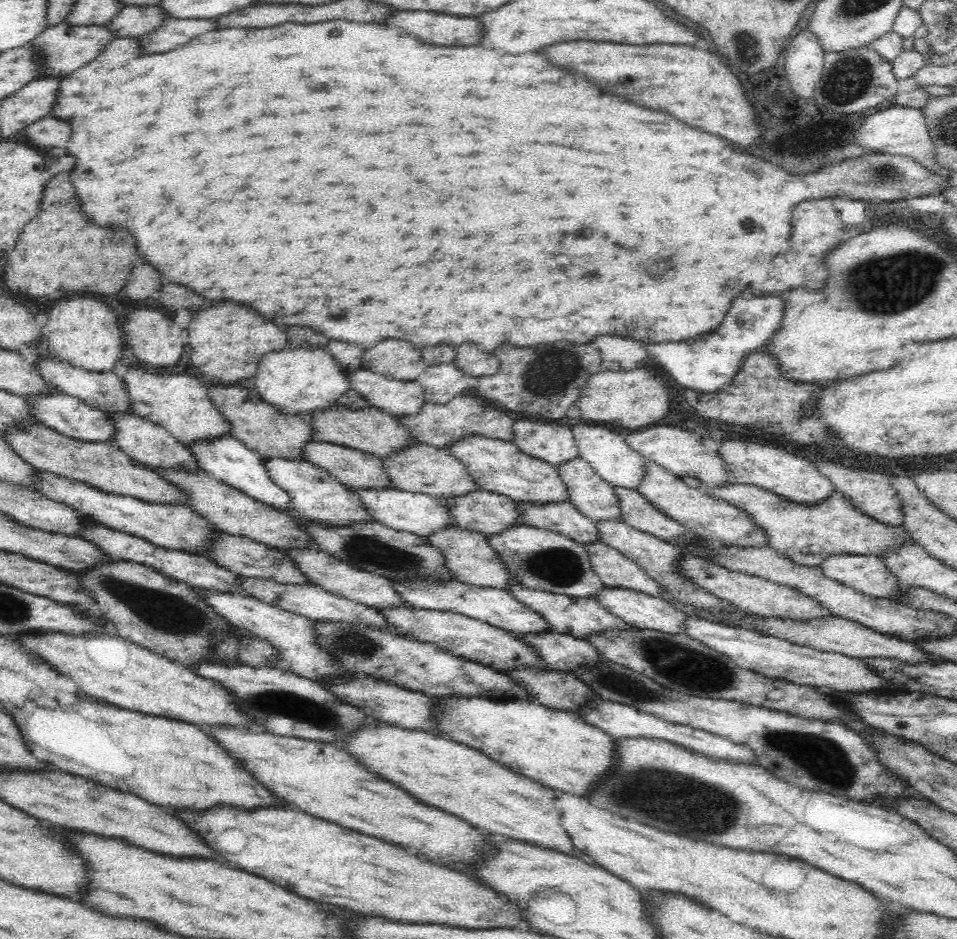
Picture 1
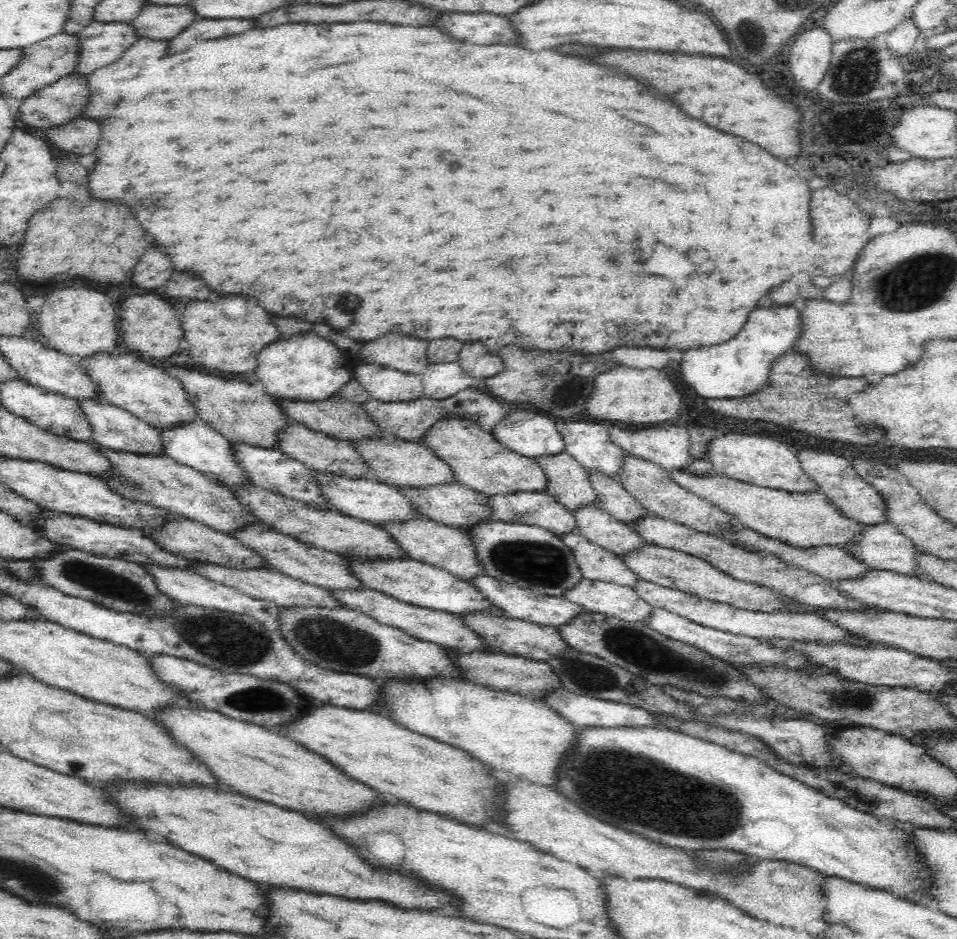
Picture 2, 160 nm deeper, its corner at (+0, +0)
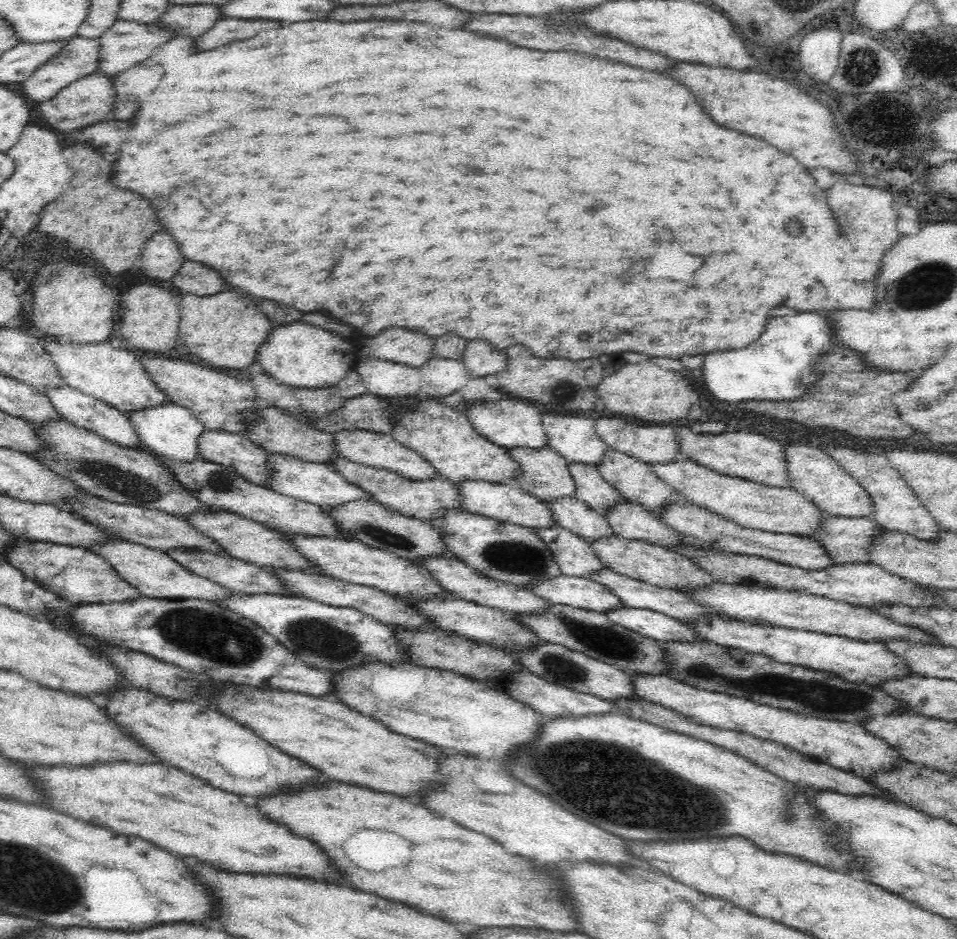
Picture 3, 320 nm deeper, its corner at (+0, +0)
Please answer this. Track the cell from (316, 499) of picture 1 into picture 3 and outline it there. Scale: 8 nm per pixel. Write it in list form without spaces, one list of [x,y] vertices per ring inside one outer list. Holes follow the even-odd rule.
[[[204,428],[196,449],[198,459],[232,467],[248,482],[266,486],[266,452],[244,434]]]

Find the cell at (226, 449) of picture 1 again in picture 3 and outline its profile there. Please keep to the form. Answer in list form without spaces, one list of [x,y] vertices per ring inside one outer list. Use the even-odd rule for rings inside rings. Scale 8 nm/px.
[[[162,402],[160,406],[142,408],[142,410],[134,410],[134,412],[124,412],[124,415],[132,423],[140,442],[160,456],[172,460],[183,460],[184,462],[198,459],[196,446],[198,446],[199,437],[205,426],[189,408],[184,408],[172,402]]]

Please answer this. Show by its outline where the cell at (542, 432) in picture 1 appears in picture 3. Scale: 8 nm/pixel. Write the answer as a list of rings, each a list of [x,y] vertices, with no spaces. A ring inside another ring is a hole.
[[[500,399],[494,400],[489,404],[479,401],[466,406],[463,412],[478,434],[505,450],[521,447],[532,449],[547,447],[547,437],[542,429],[542,423],[540,423],[541,413],[535,407],[522,401]]]

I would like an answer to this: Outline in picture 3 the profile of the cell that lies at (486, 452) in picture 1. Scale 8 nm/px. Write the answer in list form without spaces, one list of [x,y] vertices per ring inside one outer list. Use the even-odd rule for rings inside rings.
[[[417,394],[408,396],[384,397],[386,399],[386,407],[390,409],[392,418],[390,421],[394,423],[393,430],[388,433],[395,442],[402,444],[405,448],[414,450],[426,462],[430,463],[436,469],[437,476],[448,479],[451,483],[460,482],[460,480],[485,480],[486,482],[500,482],[504,478],[512,479],[518,472],[518,464],[510,459],[510,455],[506,453],[504,448],[498,447],[496,444],[489,442],[484,436],[481,436],[474,430],[474,427],[468,421],[468,417],[464,412],[446,406],[446,404],[438,401],[436,398],[421,398]]]

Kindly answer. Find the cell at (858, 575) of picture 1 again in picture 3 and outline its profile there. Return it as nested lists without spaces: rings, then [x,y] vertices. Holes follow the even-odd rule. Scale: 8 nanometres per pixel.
[[[681,496],[670,498],[670,502],[666,502],[658,510],[657,516],[662,523],[680,533],[686,543],[706,550],[718,549],[739,555],[762,557],[804,570],[820,570],[834,563],[826,555],[822,545],[812,538],[746,528],[716,513],[708,512],[705,508],[700,508]]]

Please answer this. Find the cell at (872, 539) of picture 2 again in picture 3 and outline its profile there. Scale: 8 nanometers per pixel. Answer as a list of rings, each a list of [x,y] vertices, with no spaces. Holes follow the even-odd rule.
[[[844,516],[823,517],[820,526],[812,532],[812,538],[826,551],[834,563],[868,563],[870,538],[877,524],[869,516],[848,518]]]

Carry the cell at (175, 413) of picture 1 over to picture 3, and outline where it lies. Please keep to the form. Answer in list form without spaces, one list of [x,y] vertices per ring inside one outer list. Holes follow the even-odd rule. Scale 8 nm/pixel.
[[[39,336],[39,341],[52,358],[58,377],[62,378],[64,385],[95,396],[122,413],[169,402],[158,386],[150,382],[143,365],[137,363],[131,351],[113,348],[108,341],[94,344],[74,344],[62,339],[47,342],[44,336]]]

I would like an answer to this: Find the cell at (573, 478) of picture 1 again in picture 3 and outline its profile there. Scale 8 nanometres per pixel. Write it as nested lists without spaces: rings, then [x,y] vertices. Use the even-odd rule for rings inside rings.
[[[521,447],[506,449],[506,453],[518,464],[518,472],[512,480],[522,490],[543,502],[574,494],[574,479],[568,473],[567,460],[554,449]]]

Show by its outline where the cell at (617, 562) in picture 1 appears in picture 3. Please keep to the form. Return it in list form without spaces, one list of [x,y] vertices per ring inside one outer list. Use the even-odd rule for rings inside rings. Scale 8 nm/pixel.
[[[552,526],[552,528],[534,528],[534,533],[540,537],[542,543],[552,552],[554,563],[558,565],[560,574],[574,577],[590,577],[592,572],[598,572],[600,568],[603,568],[600,559],[590,549],[590,544],[577,534],[558,526]]]

